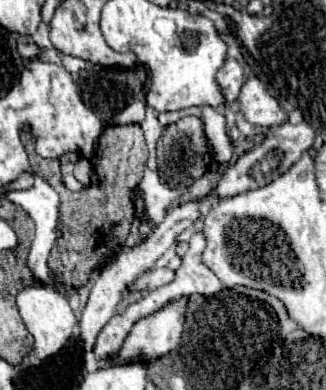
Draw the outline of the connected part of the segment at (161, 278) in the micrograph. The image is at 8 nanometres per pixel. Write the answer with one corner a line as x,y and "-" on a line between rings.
153,268
143,272
131,286
129,292
141,292
141,290
157,290
159,286
165,286
173,280
173,270
169,268

